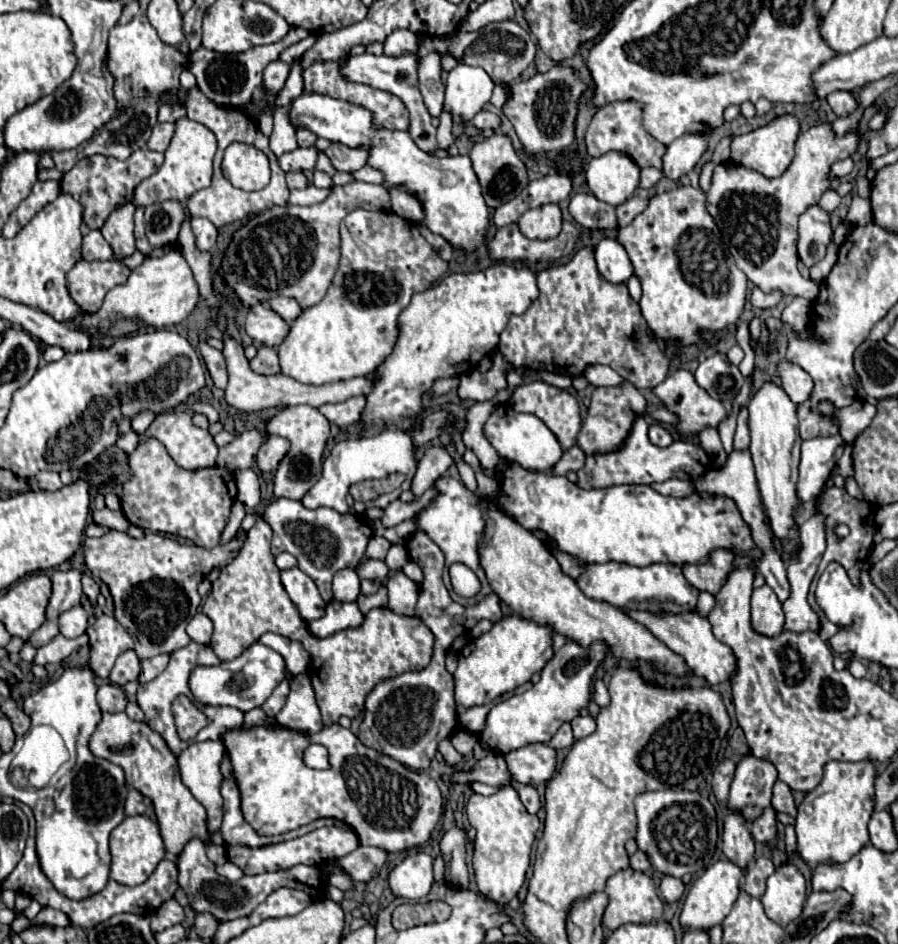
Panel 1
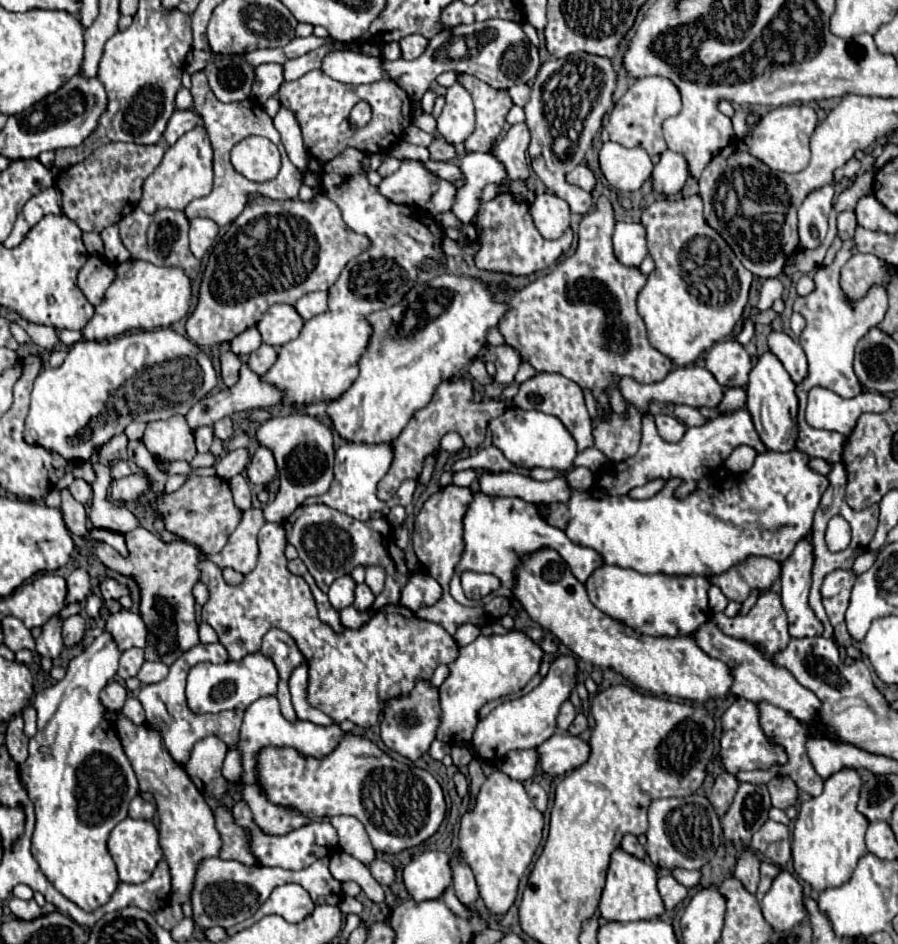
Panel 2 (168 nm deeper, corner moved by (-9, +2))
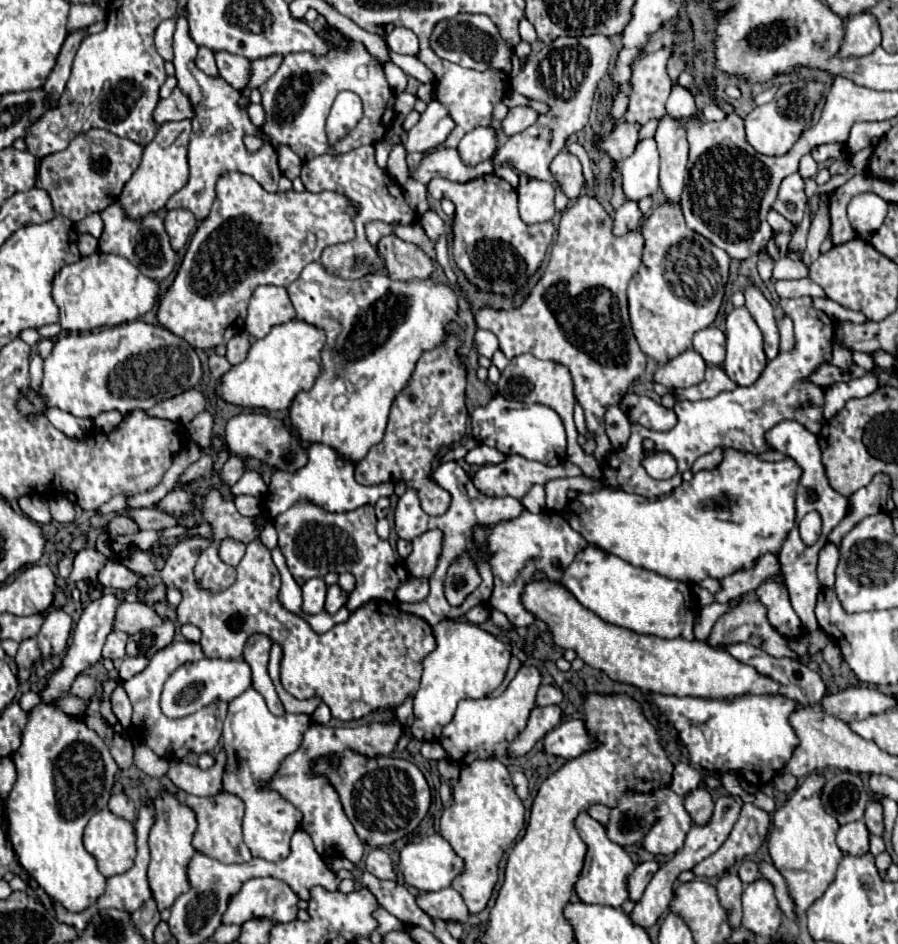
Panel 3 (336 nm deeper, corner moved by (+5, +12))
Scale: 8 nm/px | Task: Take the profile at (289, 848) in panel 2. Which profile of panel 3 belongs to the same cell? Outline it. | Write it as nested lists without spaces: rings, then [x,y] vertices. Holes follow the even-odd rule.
[[[248,688],[240,696],[236,696],[228,706],[228,716],[224,720],[224,736],[222,748],[226,752],[226,768],[224,768],[224,792],[238,796],[244,806],[244,842],[250,848],[252,856],[264,858],[270,862],[278,862],[290,854],[290,840],[298,828],[302,828],[302,812],[296,810],[286,800],[280,800],[276,792],[264,792],[260,788],[262,782],[268,782],[272,772],[280,766],[284,756],[292,754],[300,742],[302,734],[312,724],[308,714],[284,714],[274,716],[260,692]]]

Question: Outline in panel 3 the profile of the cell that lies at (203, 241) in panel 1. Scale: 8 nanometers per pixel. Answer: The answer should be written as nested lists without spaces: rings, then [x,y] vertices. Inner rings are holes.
[[[178,208],[172,212],[166,212],[164,216],[164,224],[166,224],[166,232],[170,236],[172,248],[174,250],[182,250],[184,244],[188,242],[192,230],[196,228],[196,218],[192,216],[192,212]]]

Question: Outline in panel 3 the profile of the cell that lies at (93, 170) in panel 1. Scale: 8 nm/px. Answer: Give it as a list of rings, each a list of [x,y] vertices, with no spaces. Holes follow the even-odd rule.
[[[88,130],[78,134],[64,152],[56,152],[52,156],[42,158],[36,186],[44,188],[54,204],[54,212],[72,222],[80,222],[92,212],[102,212],[110,204],[114,204],[130,180],[134,170],[138,168],[142,158],[142,146],[120,138],[108,130]]]

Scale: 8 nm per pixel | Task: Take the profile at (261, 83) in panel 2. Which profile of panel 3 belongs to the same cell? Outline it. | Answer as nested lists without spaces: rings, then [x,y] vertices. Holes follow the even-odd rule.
[[[216,52],[216,64],[220,68],[220,76],[234,86],[236,90],[244,90],[250,80],[250,60],[244,56],[236,56],[230,52]]]

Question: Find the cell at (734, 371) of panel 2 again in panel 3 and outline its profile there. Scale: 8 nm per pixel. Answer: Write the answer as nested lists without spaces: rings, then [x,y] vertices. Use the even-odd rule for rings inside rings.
[[[708,326],[694,334],[694,350],[710,366],[720,366],[724,362],[724,348],[726,348],[726,336],[716,326]]]

